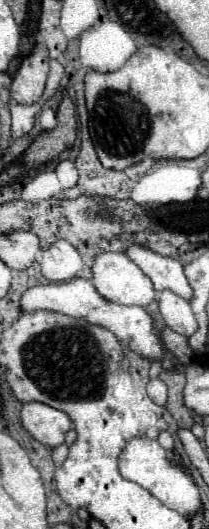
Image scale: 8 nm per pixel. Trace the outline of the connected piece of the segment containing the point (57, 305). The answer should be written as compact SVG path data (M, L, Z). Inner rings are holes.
M73 278L69 282L57 282L57 284L37 284L31 286L23 292L21 296L21 310L23 312L35 312L35 310L51 310L51 312L61 312L71 318L83 318L89 324L103 326L111 330L121 342L125 342L133 352L141 356L151 356L163 358L163 368L171 368L173 362L169 358L169 352L161 346L159 336L153 328L151 316L141 308L141 306L121 306L121 304L111 304L99 296L99 292L93 288L89 280L83 278Z

